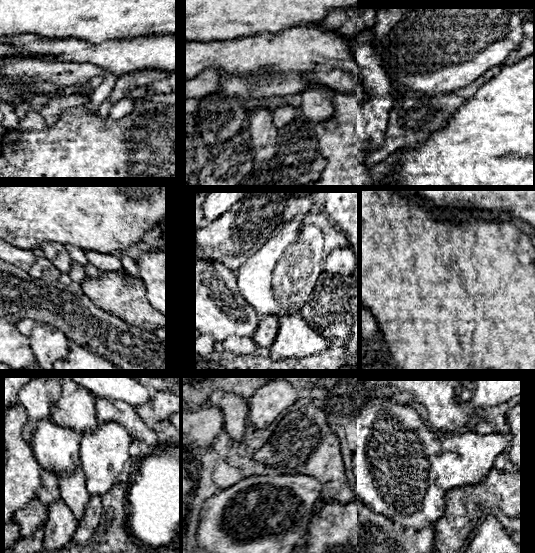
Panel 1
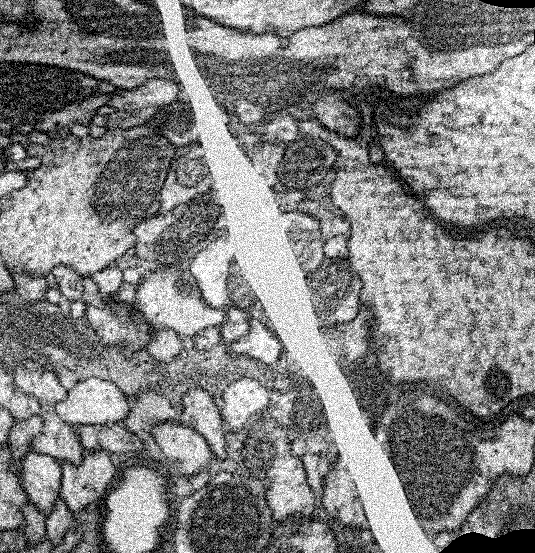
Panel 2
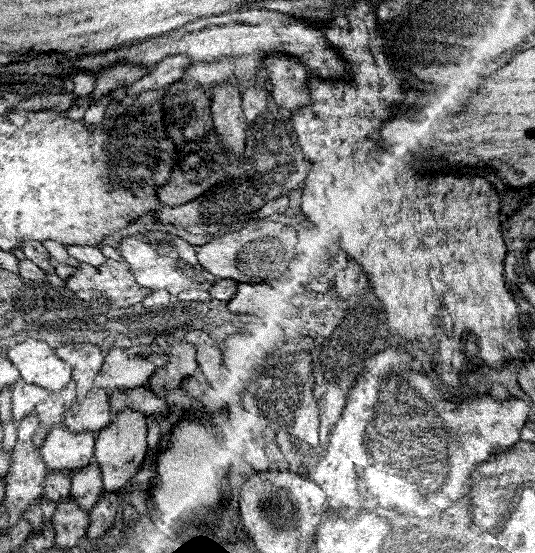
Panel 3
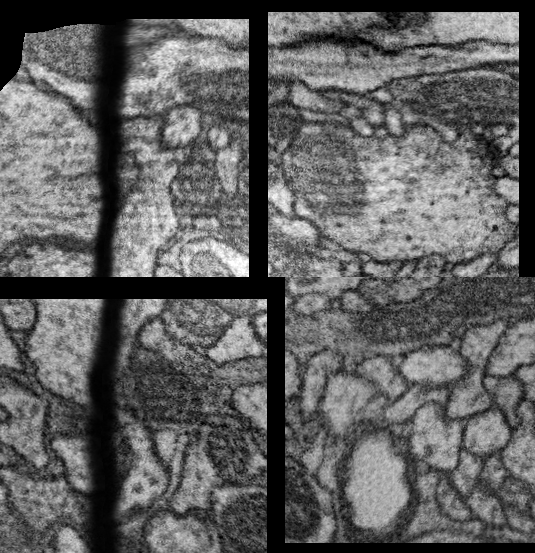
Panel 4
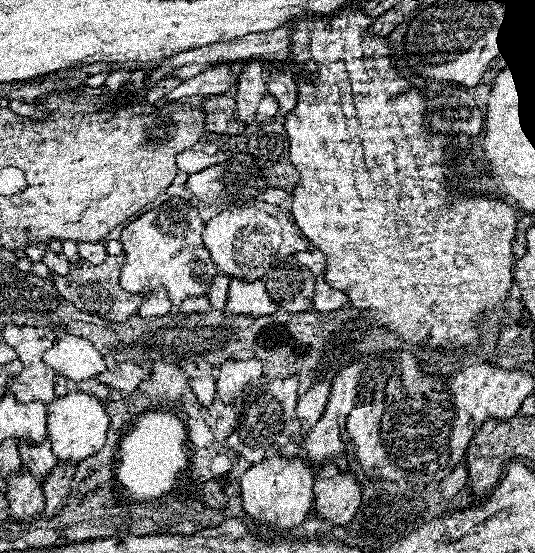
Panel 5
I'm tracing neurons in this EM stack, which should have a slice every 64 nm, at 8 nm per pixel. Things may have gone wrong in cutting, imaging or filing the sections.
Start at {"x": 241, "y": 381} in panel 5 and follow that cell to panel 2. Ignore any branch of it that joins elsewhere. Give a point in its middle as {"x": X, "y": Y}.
{"x": 246, "y": 397}

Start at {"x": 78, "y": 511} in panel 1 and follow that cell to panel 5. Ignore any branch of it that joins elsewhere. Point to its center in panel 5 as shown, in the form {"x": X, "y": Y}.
{"x": 39, "y": 459}

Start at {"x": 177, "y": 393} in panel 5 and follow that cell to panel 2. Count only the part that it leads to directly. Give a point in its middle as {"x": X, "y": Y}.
{"x": 186, "y": 448}

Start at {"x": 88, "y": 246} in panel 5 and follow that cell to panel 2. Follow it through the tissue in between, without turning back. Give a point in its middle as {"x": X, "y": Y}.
{"x": 110, "y": 281}

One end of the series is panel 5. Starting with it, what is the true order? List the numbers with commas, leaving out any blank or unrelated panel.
5, 3, 1, 4, 2

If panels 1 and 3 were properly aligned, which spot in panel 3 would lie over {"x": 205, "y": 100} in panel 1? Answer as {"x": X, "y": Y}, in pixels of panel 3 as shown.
{"x": 161, "y": 94}

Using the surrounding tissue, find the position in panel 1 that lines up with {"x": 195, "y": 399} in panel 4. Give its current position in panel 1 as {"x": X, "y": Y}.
{"x": 327, "y": 398}

